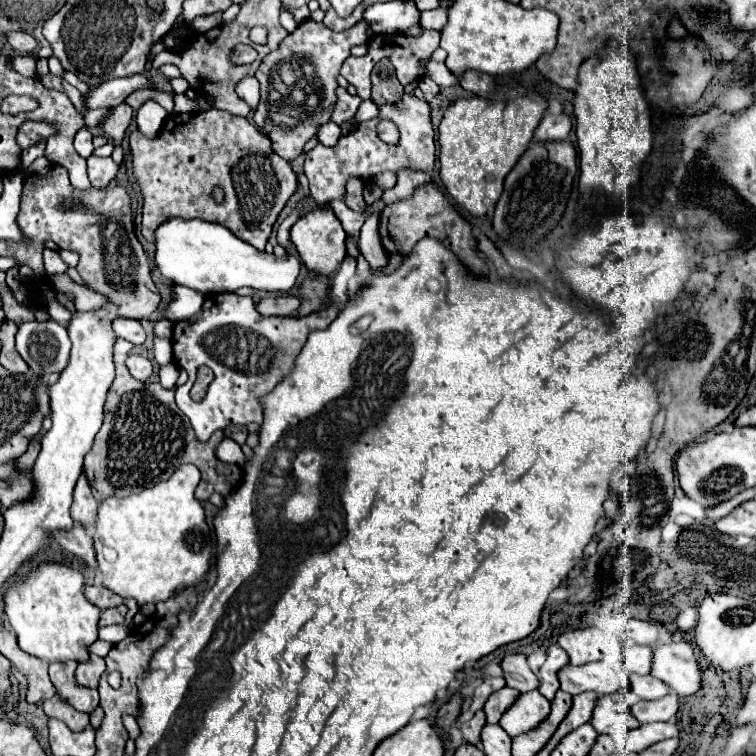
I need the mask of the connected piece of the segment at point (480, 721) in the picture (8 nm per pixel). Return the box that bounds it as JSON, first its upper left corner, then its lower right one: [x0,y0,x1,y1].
[460,711,486,745]

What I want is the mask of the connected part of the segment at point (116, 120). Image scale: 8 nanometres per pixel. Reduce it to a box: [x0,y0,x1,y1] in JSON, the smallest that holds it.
[100,103,134,163]

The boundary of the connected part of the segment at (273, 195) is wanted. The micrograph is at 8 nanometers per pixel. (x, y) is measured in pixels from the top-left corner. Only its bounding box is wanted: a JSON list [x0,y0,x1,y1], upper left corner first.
[130,109,298,251]

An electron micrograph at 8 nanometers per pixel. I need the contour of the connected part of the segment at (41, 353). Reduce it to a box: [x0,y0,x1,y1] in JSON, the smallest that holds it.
[16,321,70,375]

